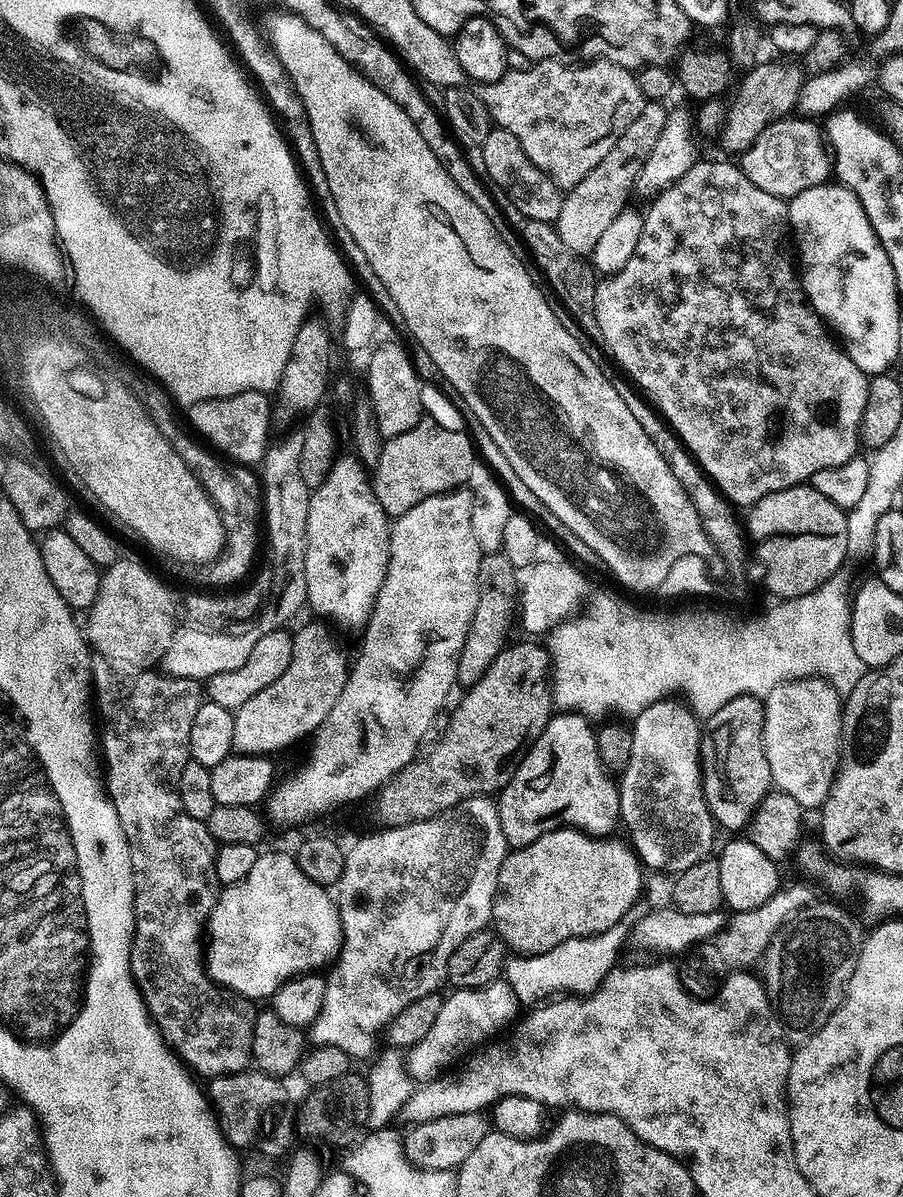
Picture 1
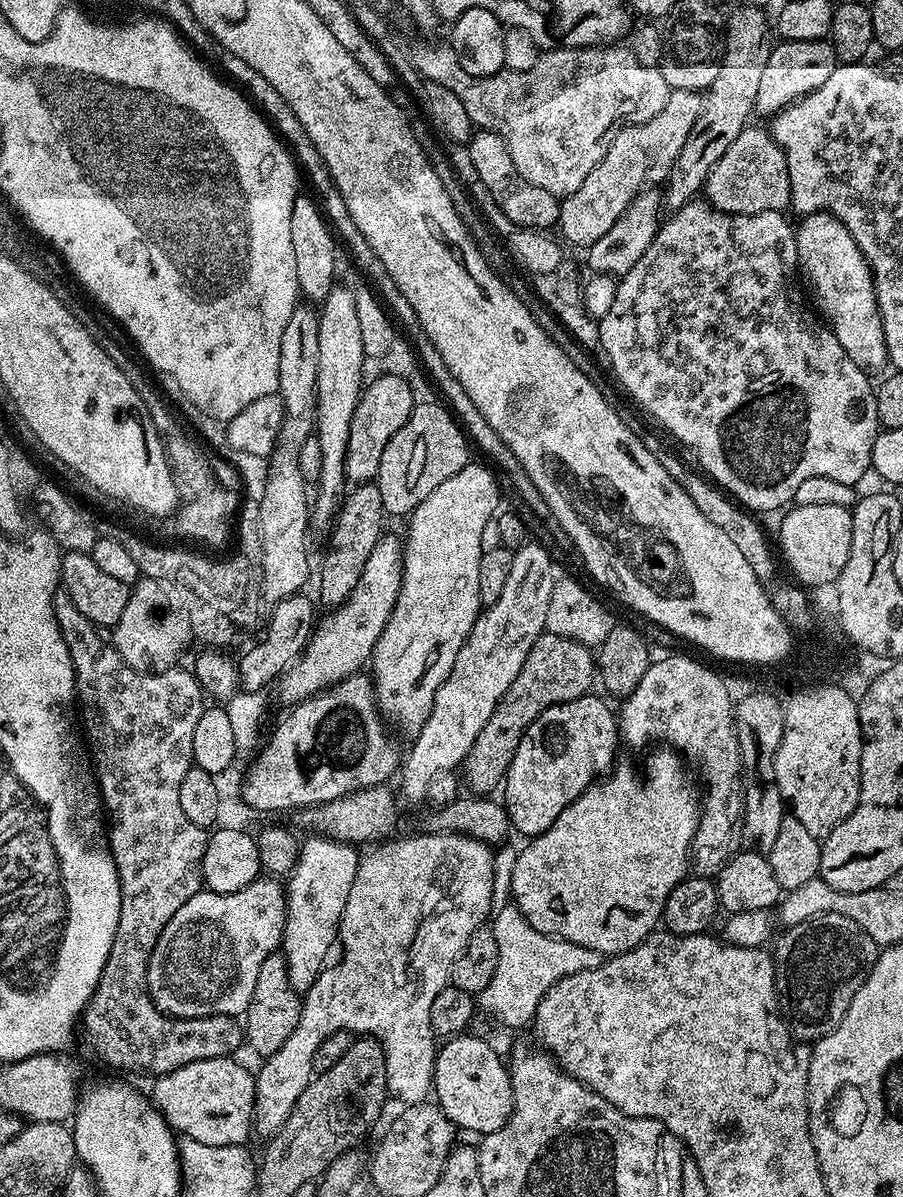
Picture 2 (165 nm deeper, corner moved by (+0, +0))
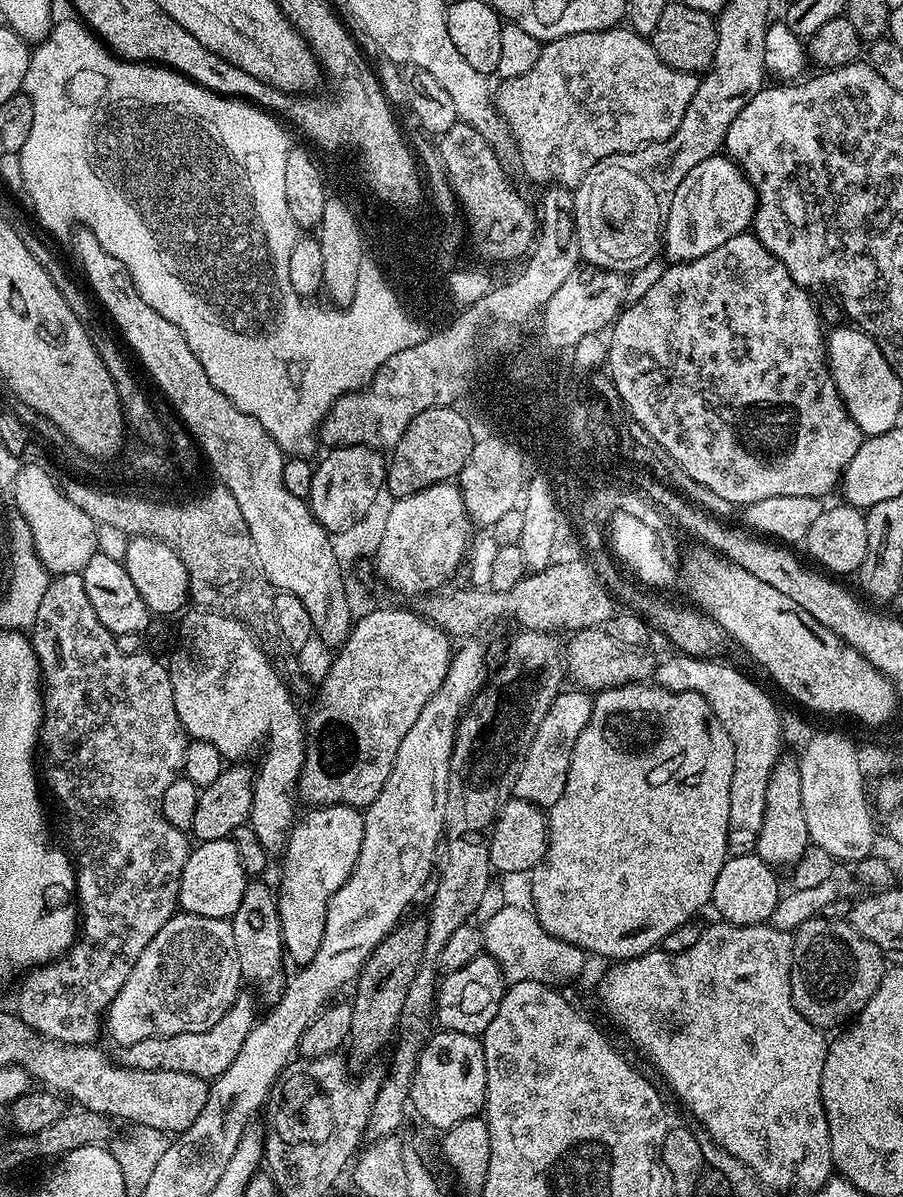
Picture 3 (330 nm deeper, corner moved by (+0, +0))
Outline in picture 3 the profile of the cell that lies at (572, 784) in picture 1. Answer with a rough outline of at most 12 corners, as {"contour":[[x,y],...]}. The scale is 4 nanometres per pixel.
{"contour":[[561,690],[516,775],[515,799],[551,808],[566,790],[593,697]]}

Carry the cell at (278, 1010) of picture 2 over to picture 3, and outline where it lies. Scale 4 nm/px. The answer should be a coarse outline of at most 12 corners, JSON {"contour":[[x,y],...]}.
{"contour":[[249,879],[231,916],[240,974],[265,1005],[286,983],[277,893]]}

